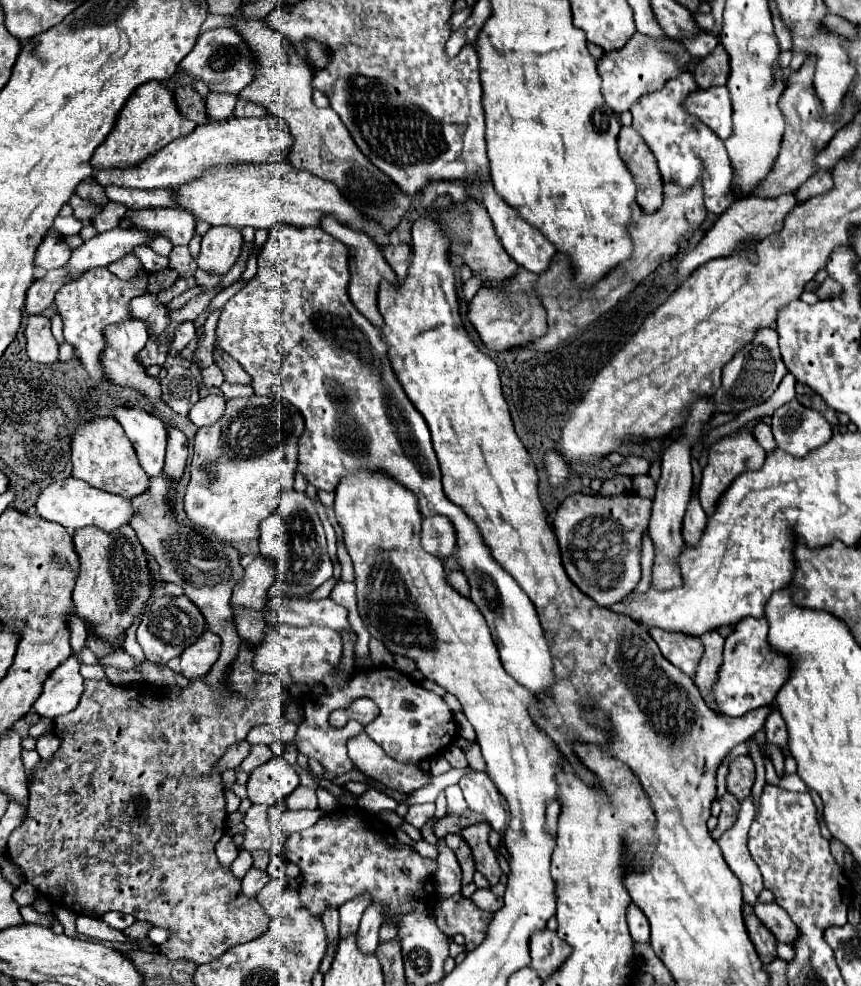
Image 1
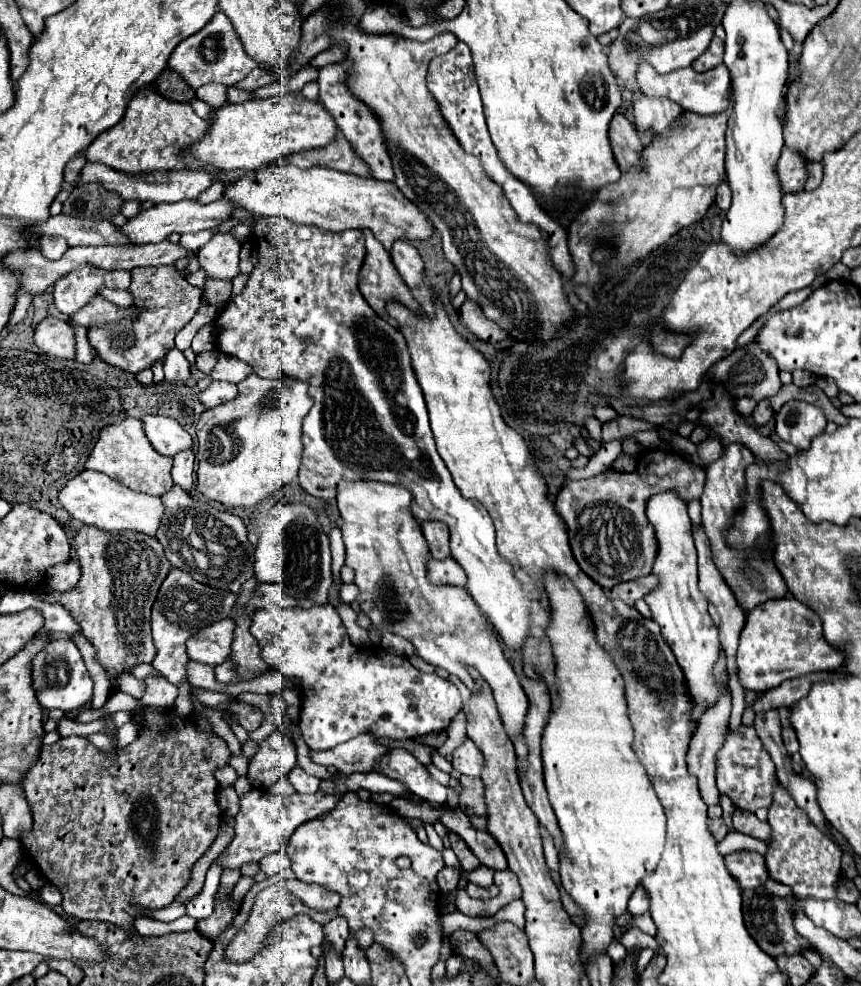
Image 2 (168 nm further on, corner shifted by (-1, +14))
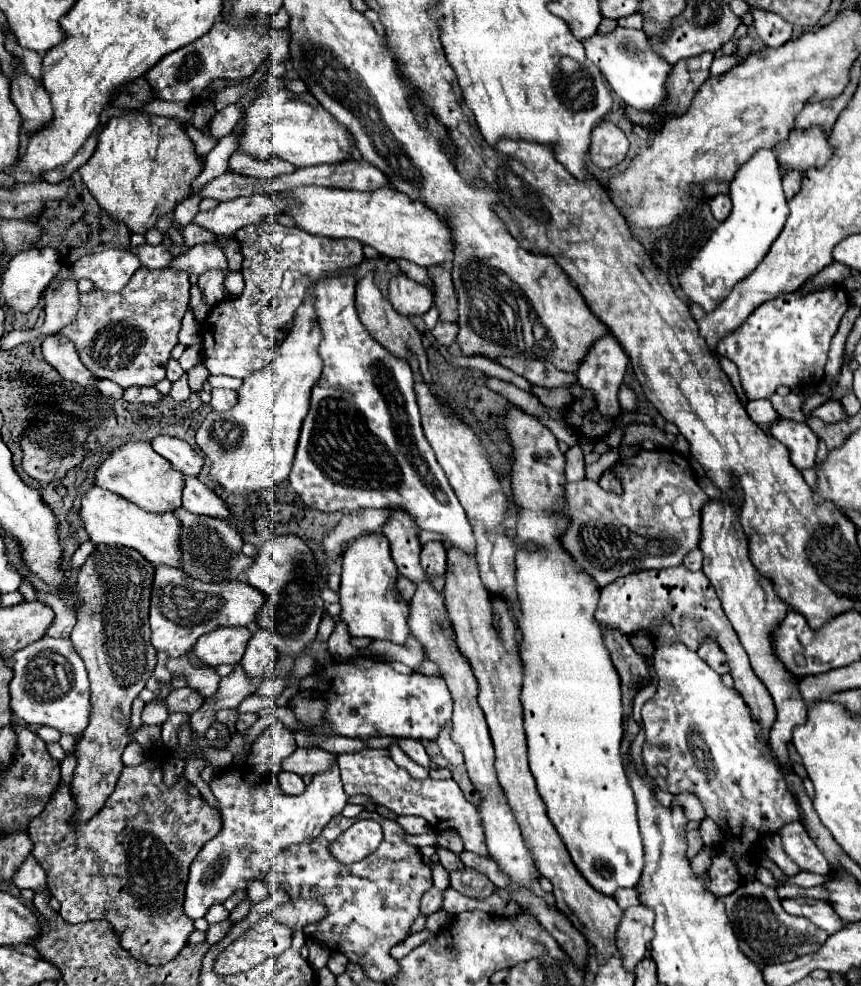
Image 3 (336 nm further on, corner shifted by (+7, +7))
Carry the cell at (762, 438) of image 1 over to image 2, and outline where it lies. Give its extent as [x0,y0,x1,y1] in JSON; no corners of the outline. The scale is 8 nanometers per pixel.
[751,401,773,425]

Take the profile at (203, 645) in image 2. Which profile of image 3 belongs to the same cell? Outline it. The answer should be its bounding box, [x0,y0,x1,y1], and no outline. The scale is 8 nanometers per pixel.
[193,626,251,668]

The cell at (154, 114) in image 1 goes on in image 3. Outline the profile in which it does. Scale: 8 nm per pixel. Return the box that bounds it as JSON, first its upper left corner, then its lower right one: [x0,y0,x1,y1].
[79,112,201,234]

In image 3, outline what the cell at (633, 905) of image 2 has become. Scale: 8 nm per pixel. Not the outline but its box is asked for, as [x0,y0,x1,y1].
[613,888,641,910]

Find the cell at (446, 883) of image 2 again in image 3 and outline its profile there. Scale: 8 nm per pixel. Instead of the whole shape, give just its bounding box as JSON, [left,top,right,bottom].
[421,888,443,916]

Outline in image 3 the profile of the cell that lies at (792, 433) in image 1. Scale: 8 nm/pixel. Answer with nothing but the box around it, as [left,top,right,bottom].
[771,420,819,470]

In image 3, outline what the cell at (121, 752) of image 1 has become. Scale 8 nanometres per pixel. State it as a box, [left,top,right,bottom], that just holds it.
[29,756,223,964]

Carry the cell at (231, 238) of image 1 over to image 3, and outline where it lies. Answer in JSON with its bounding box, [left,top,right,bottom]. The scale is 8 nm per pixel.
[197,270,227,306]

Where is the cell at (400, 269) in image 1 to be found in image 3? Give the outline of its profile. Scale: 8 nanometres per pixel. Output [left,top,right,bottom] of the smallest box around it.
[389,274,433,316]

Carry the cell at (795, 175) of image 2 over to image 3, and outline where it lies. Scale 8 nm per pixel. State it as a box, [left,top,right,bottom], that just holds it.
[773,128,831,172]

